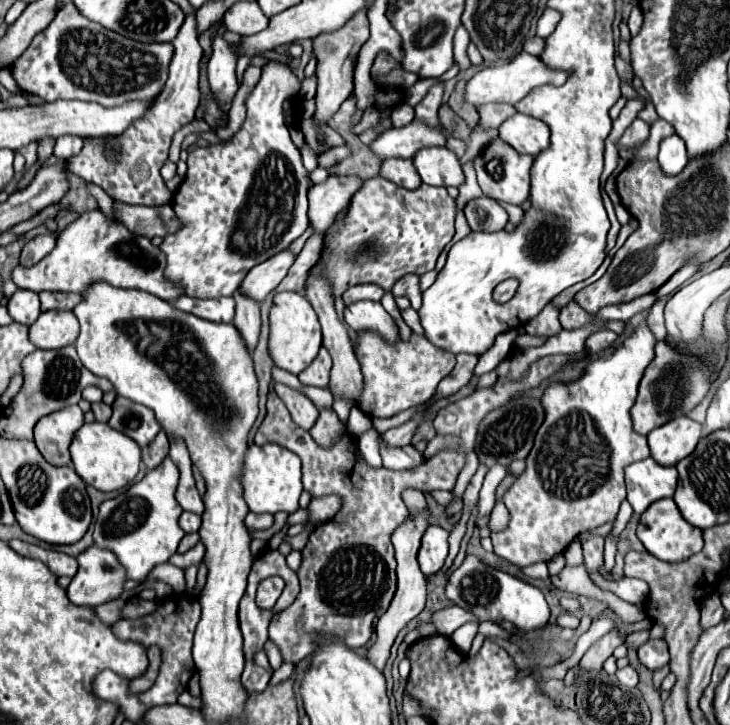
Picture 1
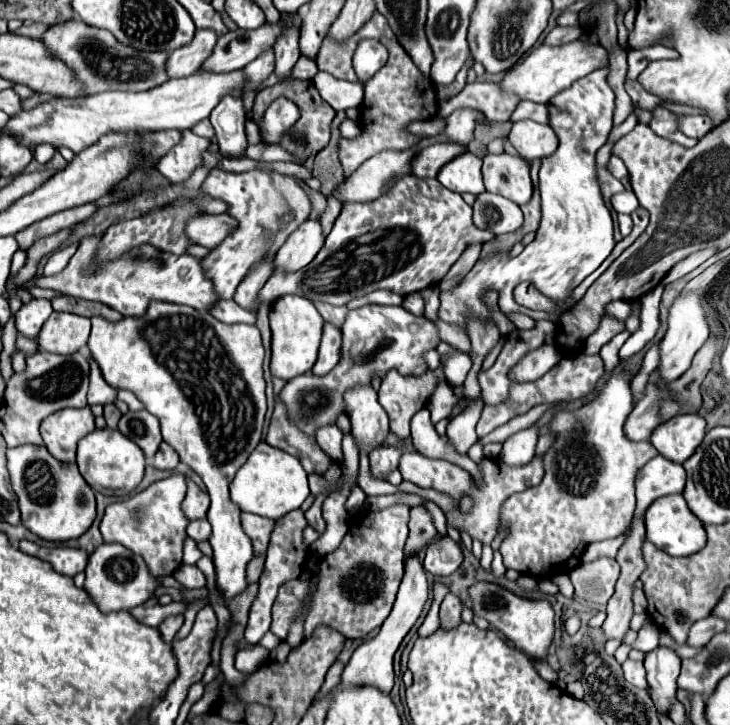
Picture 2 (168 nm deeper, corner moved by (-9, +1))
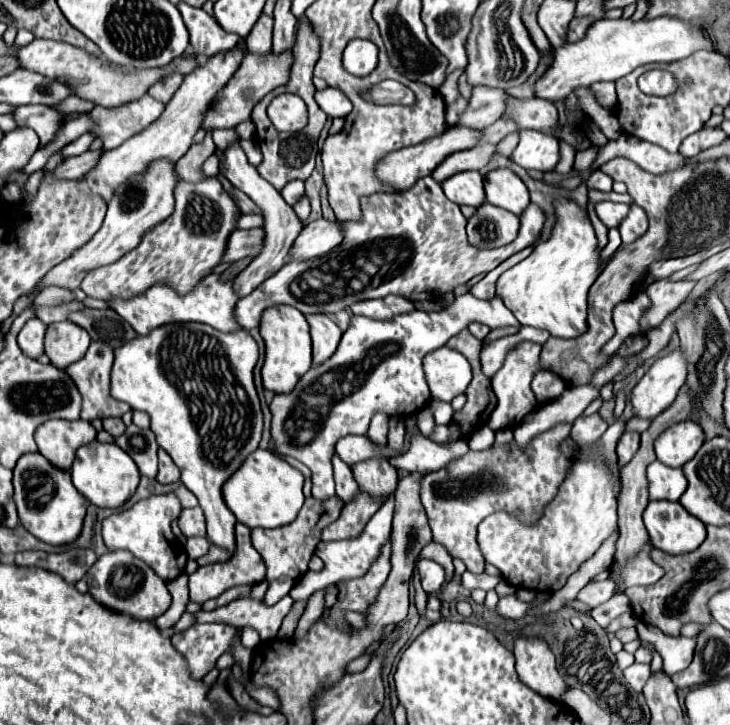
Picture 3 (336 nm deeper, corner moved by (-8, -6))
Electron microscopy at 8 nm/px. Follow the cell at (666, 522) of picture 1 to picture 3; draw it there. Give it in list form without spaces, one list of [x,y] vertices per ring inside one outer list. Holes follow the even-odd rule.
[[[650,501],[644,525],[652,545],[672,555],[694,551],[706,539],[706,525],[672,501]]]

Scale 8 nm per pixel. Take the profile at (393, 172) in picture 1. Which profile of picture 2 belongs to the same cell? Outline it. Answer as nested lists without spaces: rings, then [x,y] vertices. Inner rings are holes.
[[[433,144],[423,148],[413,160],[411,160],[411,174],[417,178],[435,178],[439,168],[459,156],[465,148],[459,144]]]

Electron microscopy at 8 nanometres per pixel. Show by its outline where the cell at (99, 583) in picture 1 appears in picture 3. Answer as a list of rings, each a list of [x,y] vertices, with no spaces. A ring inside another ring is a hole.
[[[112,551],[98,557],[98,561],[92,565],[90,573],[86,573],[84,579],[88,583],[88,593],[98,603],[118,613],[126,613],[134,619],[154,621],[170,607],[170,601],[172,601],[166,589],[166,583],[144,561],[132,557],[128,551]]]

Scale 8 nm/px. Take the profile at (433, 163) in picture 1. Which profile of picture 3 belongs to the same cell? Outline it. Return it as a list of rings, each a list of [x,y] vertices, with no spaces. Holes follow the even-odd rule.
[[[478,171],[456,173],[442,183],[446,197],[458,205],[480,207],[484,199],[484,179]]]

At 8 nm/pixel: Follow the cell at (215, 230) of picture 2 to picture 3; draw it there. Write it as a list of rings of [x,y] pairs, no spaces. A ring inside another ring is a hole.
[[[236,229],[230,239],[228,247],[224,253],[226,263],[240,261],[242,257],[256,257],[262,251],[262,241],[264,241],[264,229]]]

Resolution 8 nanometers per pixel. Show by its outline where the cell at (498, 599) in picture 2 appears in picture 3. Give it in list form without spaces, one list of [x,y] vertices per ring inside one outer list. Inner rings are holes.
[[[526,637],[516,639],[514,657],[518,679],[524,685],[528,685],[538,695],[550,701],[564,703],[562,697],[568,691],[568,685],[560,677],[554,663],[554,655],[542,639],[526,639]]]

